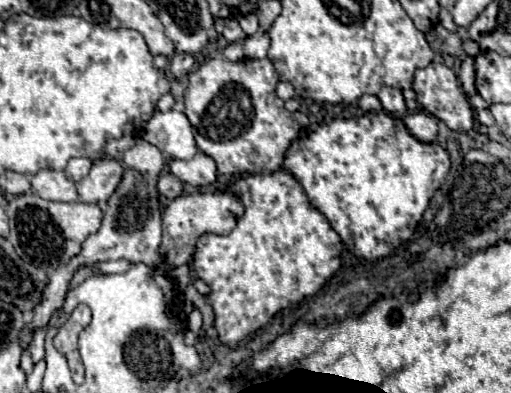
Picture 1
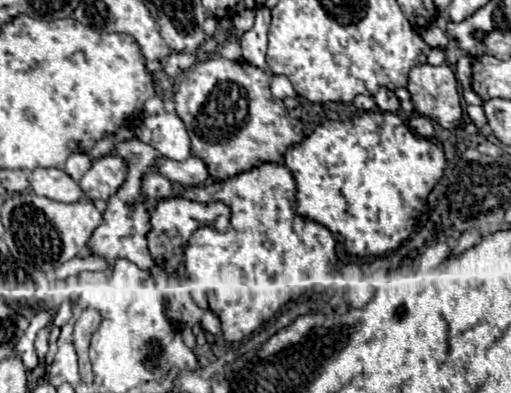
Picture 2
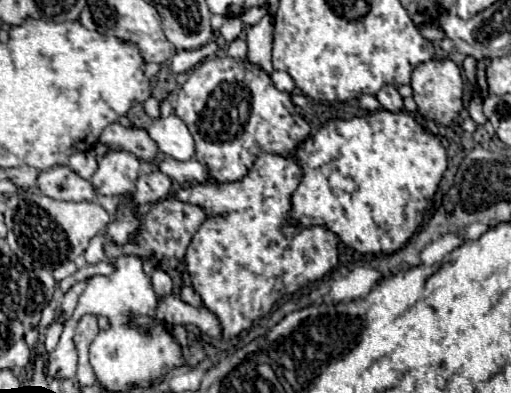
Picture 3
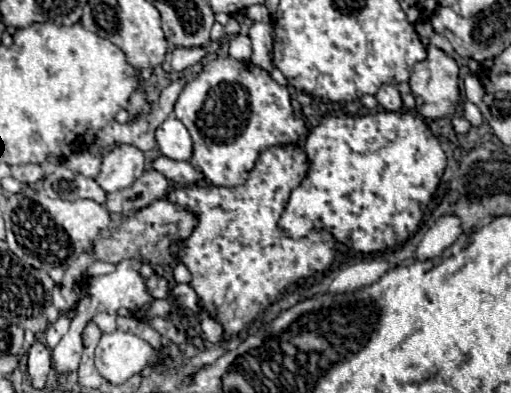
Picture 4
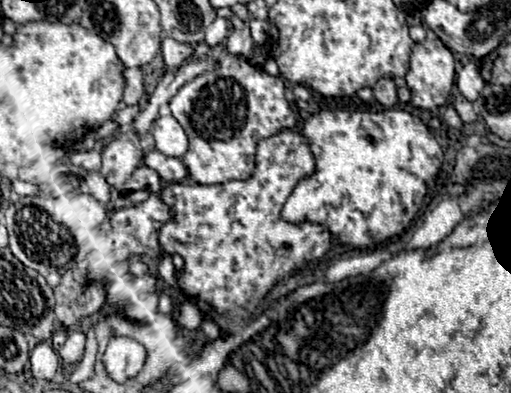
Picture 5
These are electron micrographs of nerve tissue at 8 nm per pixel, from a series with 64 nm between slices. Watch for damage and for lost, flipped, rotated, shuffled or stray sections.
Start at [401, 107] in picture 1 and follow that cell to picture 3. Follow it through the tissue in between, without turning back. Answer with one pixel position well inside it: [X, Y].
[388, 97]

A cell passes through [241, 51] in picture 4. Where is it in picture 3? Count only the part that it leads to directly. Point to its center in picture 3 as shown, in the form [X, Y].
[238, 49]

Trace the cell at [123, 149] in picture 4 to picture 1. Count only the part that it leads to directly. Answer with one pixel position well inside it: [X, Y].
[98, 187]

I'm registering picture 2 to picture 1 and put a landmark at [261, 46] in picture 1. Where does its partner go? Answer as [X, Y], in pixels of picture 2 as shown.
[257, 46]

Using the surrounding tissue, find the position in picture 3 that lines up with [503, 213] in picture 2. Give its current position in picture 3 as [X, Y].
[507, 213]

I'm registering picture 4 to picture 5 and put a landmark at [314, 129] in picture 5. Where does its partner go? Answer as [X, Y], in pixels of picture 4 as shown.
[317, 133]

